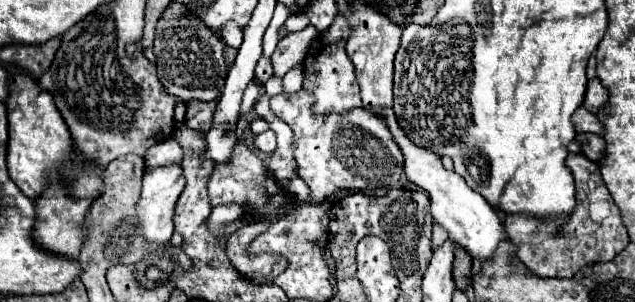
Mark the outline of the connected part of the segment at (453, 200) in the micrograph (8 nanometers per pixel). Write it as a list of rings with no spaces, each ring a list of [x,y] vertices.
[[[389,110],[389,114],[385,114],[385,118],[381,118],[381,120],[387,122],[389,132],[393,134],[393,140],[397,142],[397,146],[403,152],[403,160],[405,160],[403,162],[403,172],[405,172],[407,180],[411,180],[413,184],[421,186],[429,194],[431,214],[433,214],[435,222],[439,222],[443,228],[447,228],[449,230],[449,238],[455,244],[463,246],[471,254],[473,260],[477,260],[477,258],[481,258],[481,262],[487,260],[489,254],[495,252],[497,244],[507,238],[499,214],[495,214],[495,210],[485,202],[485,198],[481,198],[481,194],[471,190],[457,172],[445,170],[443,164],[441,164],[441,156],[439,154],[435,154],[433,150],[427,150],[427,148],[421,148],[421,146],[413,144],[407,138],[407,134],[401,130],[401,126],[397,124],[397,118],[395,118],[393,110]]]

